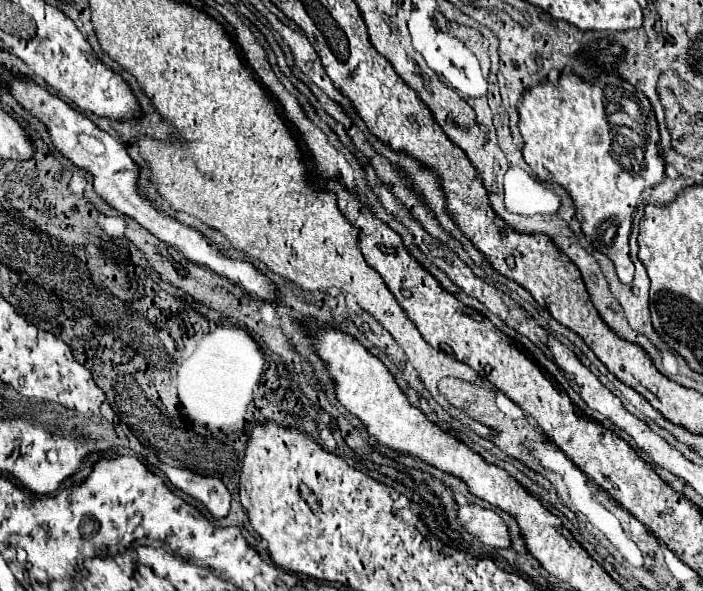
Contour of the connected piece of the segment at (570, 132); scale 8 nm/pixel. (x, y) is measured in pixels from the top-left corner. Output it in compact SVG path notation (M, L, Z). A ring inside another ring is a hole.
M561 75L557 85L543 81L531 91L523 93L517 105L519 129L523 135L523 159L541 181L559 183L567 189L577 207L577 219L583 233L597 251L603 251L617 267L623 283L633 281L633 263L629 259L631 217L645 189L655 187L665 177L665 161L659 149L659 127L655 111L642 92L627 85L621 77L603 75L603 81L583 81L579 75Z

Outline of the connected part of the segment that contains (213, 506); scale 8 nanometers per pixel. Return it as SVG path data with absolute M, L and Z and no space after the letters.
M171 469L167 473L167 477L177 489L181 489L189 497L197 499L199 503L203 503L215 519L223 519L229 513L231 495L229 495L227 487L223 485L221 479L197 475L197 473L187 471L187 469L185 471L183 469Z

